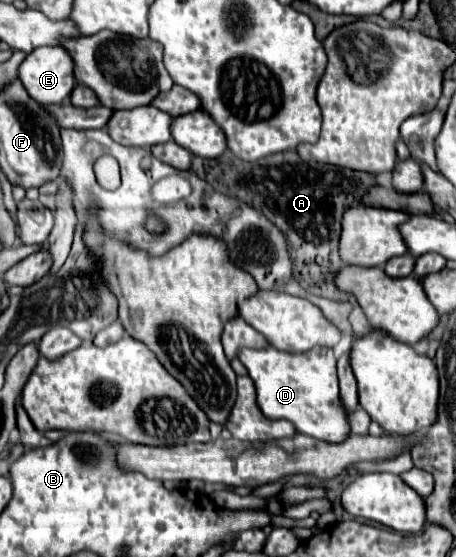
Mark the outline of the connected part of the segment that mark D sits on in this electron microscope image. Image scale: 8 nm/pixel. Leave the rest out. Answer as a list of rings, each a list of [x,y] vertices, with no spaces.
[[[272,346],[264,350],[242,348],[238,358],[254,380],[258,406],[268,418],[290,420],[298,432],[322,442],[338,444],[350,436],[350,414],[340,400],[336,356],[330,348],[312,348],[306,354],[288,354]]]

